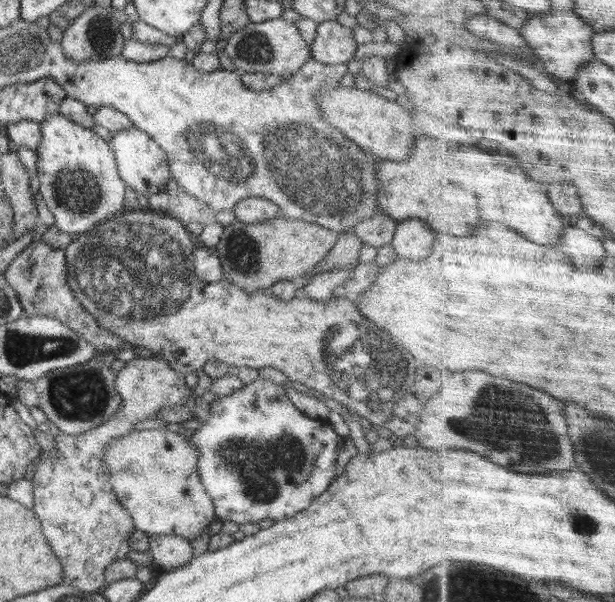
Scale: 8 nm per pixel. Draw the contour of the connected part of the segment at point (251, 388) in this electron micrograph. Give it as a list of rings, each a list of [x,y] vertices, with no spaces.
[[[260,376],[229,395],[211,404],[201,427],[189,436],[189,441],[199,449],[197,474],[213,499],[218,520],[231,520],[239,525],[258,523],[265,518],[280,521],[305,510],[337,475],[335,466],[344,437],[335,433],[331,424],[313,422],[292,404],[281,385],[266,377]]]

